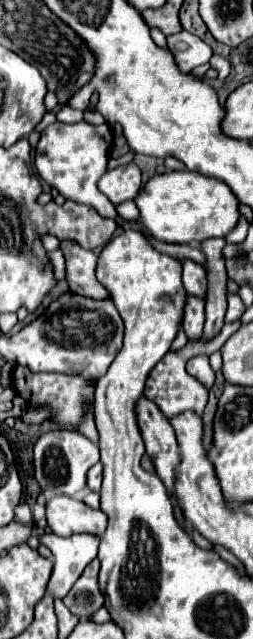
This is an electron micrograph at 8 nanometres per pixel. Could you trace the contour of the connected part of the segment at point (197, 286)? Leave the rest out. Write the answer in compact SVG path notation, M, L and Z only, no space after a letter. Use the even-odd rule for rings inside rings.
M180 259L182 263L182 281L184 281L184 289L190 295L198 295L204 297L206 293L206 277L204 277L204 267L200 263L194 263L192 259Z

